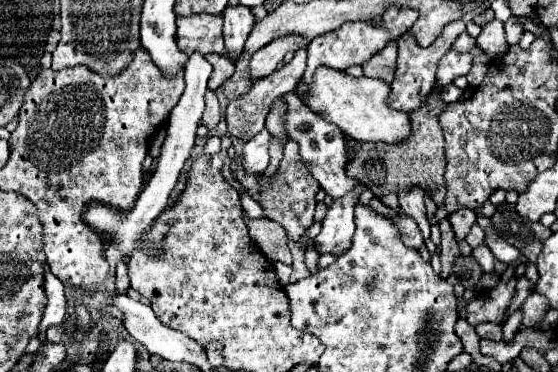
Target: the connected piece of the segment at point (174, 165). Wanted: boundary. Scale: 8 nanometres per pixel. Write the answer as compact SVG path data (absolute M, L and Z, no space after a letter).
M194 52L186 62L186 76L184 76L186 90L180 96L174 110L170 112L170 116L168 116L168 126L166 126L168 136L166 136L162 152L160 152L158 168L152 174L152 178L148 180L148 184L144 186L144 190L138 196L134 208L128 210L128 212L120 212L120 210L114 210L114 208L96 204L96 202L86 206L84 220L88 222L88 226L94 228L98 234L102 234L106 238L106 242L114 244L122 254L130 254L138 246L140 238L152 226L156 216L166 208L166 202L168 202L168 198L170 198L170 194L172 194L172 190L174 190L174 186L178 182L178 176L182 172L184 162L190 158L190 150L192 150L194 140L196 140L196 128L198 128L198 122L200 122L200 118L204 114L204 94L208 90L210 74L212 74L212 64L206 60L204 54Z

